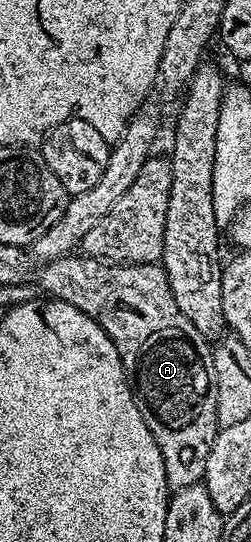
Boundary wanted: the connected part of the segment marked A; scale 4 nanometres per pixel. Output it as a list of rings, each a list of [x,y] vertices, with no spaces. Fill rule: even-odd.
[[[81,252],[66,254],[45,263],[38,274],[38,286],[43,295],[58,298],[78,306],[116,344],[116,352],[126,373],[126,382],[134,397],[136,408],[148,424],[148,432],[160,448],[164,460],[164,476],[171,491],[197,486],[204,476],[204,464],[208,464],[208,452],[212,452],[212,440],[219,432],[216,416],[216,384],[214,383],[214,355],[211,343],[180,312],[176,296],[168,284],[168,276],[161,265],[109,263],[101,258],[87,258]]]

